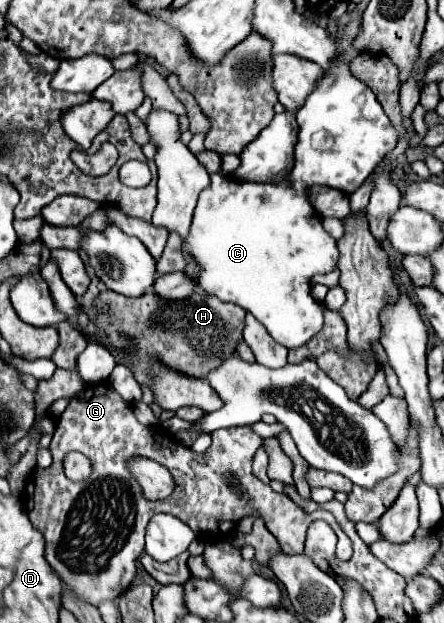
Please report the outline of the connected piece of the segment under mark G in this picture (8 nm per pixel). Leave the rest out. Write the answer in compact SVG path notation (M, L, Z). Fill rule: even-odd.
M110 385L86 387L56 419L56 433L50 447L54 463L48 469L34 471L28 483L32 491L22 493L32 525L46 539L46 561L68 589L84 601L92 605L112 601L136 575L136 559L144 551L144 529L154 513L174 515L190 525L200 537L206 535L206 539L220 539L228 535L242 517L258 513L288 555L304 551L308 525L316 520L328 520L332 521L332 527L338 527L336 555L340 561L348 561L352 557L352 543L330 512L319 509L308 514L286 495L272 491L270 485L254 477L252 461L254 453L262 447L262 439L278 437L282 429L282 423L268 425L264 421L254 423L252 429L218 429L211 434L210 449L204 455L198 455L178 443L170 433L138 423L132 407L126 405ZM70 451L80 451L90 459L92 473L86 481L72 481L62 473L62 459ZM134 457L154 459L172 473L176 487L170 497L148 501L142 495L140 485L126 467ZM228 475L236 475L242 481L244 493L226 485ZM128 488L132 497L128 497Z

